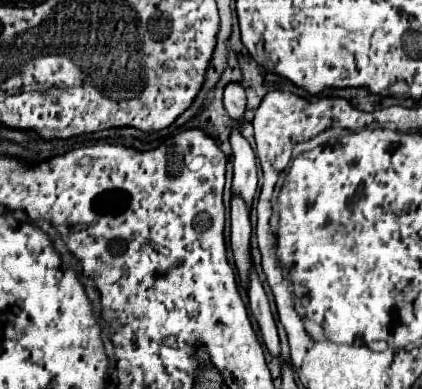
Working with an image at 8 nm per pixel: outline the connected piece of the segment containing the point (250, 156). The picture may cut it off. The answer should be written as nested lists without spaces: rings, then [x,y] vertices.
[[[236,128],[230,136],[232,142],[232,150],[234,150],[234,180],[232,180],[232,194],[240,196],[246,206],[248,212],[252,210],[252,200],[258,188],[258,176],[256,176],[256,156],[250,148],[250,144],[246,142],[246,138],[240,134],[240,130]]]

